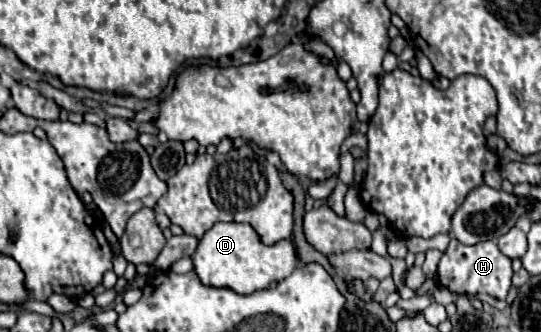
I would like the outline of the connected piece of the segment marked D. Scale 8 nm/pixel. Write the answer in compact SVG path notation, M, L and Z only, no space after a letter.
M216 223L200 237L200 245L192 255L194 271L204 285L230 287L236 293L254 293L266 289L272 283L286 279L298 267L296 245L292 239L278 241L276 245L264 245L260 235L248 223Z

